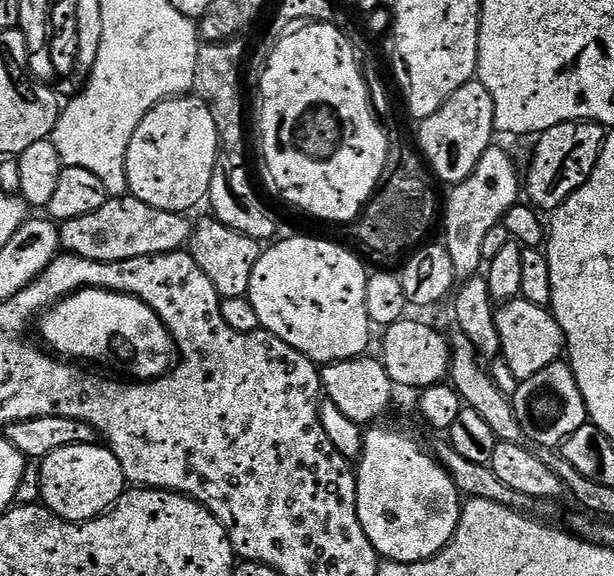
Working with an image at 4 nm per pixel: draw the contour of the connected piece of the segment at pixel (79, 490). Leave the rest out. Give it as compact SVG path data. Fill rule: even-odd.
M99 443L62 446L62 450L54 450L49 456L39 461L42 482L40 498L43 507L50 509L55 516L60 516L63 520L83 522L104 515L120 499L121 494L126 490L124 471L116 455L112 453L111 447L100 447Z

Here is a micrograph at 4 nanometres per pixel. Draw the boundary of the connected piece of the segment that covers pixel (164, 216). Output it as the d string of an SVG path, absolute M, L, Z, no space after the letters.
M131 194L121 195L119 198L105 199L103 206L94 210L88 216L83 217L84 224L84 248L82 255L87 260L101 260L102 262L118 262L130 258L142 258L143 256L157 256L167 252L179 252L192 239L193 221L188 221L187 215L178 212L167 212L151 208L146 202L135 200Z

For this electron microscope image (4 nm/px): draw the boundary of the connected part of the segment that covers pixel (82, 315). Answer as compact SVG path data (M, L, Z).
M81 288L79 292L56 301L39 317L39 320L40 336L45 340L43 343L61 357L75 358L80 362L117 360L132 375L129 377L140 382L151 382L173 367L172 335L168 333L168 328L160 321L158 314L154 314L154 310L142 303L137 296L126 296L123 292L110 292L107 288Z

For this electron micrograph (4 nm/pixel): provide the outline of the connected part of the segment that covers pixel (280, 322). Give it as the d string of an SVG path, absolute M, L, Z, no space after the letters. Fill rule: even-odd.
M292 236L289 240L280 238L271 246L265 247L261 251L258 262L254 266L254 270L250 274L250 286L248 287L247 298L254 306L254 311L258 313L258 322L260 328L265 332L274 334L278 338L282 338L282 342L286 342L289 348L298 350L306 358L310 358L313 364L317 366L327 366L336 364L340 360L354 359L362 357L369 351L368 343L372 340L372 331L374 325L370 317L366 314L366 282L368 281L369 269L364 269L364 264L352 252L347 252L340 244L335 244L332 240L315 240L312 236Z

